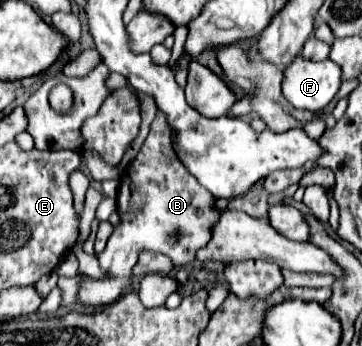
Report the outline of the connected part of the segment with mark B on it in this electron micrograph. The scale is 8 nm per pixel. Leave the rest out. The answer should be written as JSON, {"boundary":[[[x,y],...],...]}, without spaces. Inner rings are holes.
{"boundary":[[[158,111],[150,135],[126,175],[132,181],[130,201],[120,203],[120,225],[114,229],[104,253],[98,255],[100,269],[106,273],[106,277],[92,279],[82,275],[78,285],[76,303],[84,307],[104,307],[130,289],[132,269],[142,249],[164,253],[174,261],[174,265],[180,267],[192,263],[196,251],[206,245],[210,229],[220,215],[216,211],[216,197],[208,193],[208,189],[204,189],[178,159],[172,143],[172,127],[162,111]]]}

